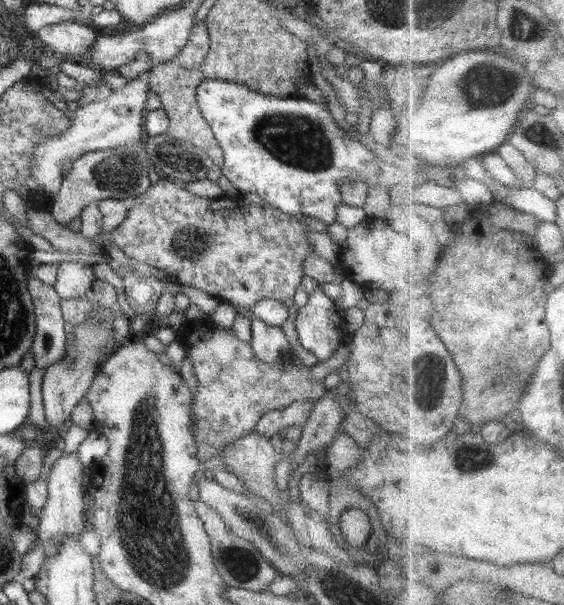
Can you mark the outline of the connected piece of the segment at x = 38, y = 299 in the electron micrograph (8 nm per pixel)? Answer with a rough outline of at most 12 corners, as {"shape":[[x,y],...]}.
{"shape":[[27,283],[35,309],[34,365],[64,357],[66,321],[52,284]]}

